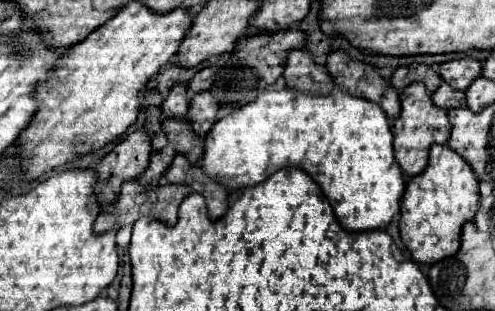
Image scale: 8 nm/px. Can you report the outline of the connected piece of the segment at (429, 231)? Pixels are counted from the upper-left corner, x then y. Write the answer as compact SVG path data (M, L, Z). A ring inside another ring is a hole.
M432 145L430 161L420 175L408 179L400 209L400 235L416 263L436 263L460 249L462 225L472 221L478 211L478 177L470 165L448 145Z

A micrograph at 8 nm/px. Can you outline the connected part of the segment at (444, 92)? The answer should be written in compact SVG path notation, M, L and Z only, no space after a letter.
M444 83L432 93L432 101L434 101L434 105L444 107L444 109L466 107L466 95L464 95L464 91L450 89L450 85L444 85Z

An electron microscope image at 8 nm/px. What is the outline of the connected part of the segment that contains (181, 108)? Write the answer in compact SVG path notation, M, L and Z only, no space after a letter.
M178 83L172 87L170 95L166 97L166 101L162 103L162 111L166 117L188 117L188 107L190 107L190 97L186 91L184 83Z

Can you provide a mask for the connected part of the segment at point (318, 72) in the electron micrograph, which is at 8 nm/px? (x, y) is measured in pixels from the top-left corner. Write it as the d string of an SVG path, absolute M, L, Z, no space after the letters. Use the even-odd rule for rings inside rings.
M292 49L288 53L284 79L288 87L296 87L302 91L328 95L334 89L334 77L328 73L324 65L314 63L312 55L306 49Z

